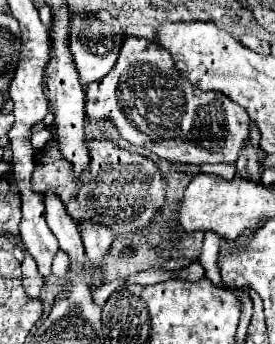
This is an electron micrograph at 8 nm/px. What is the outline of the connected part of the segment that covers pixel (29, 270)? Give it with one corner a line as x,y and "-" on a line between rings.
25,253
21,269
23,269
23,287
25,287
27,295
37,299
39,291
43,287
43,275
37,271
37,263
31,259
29,253

